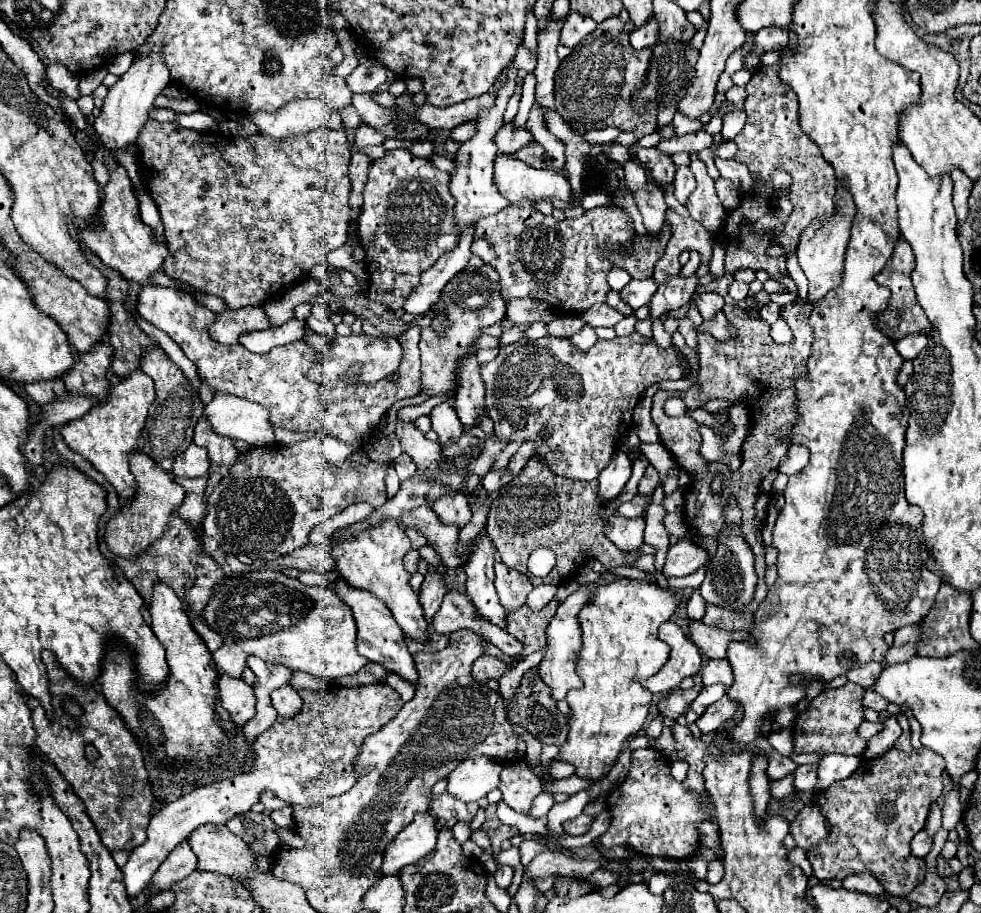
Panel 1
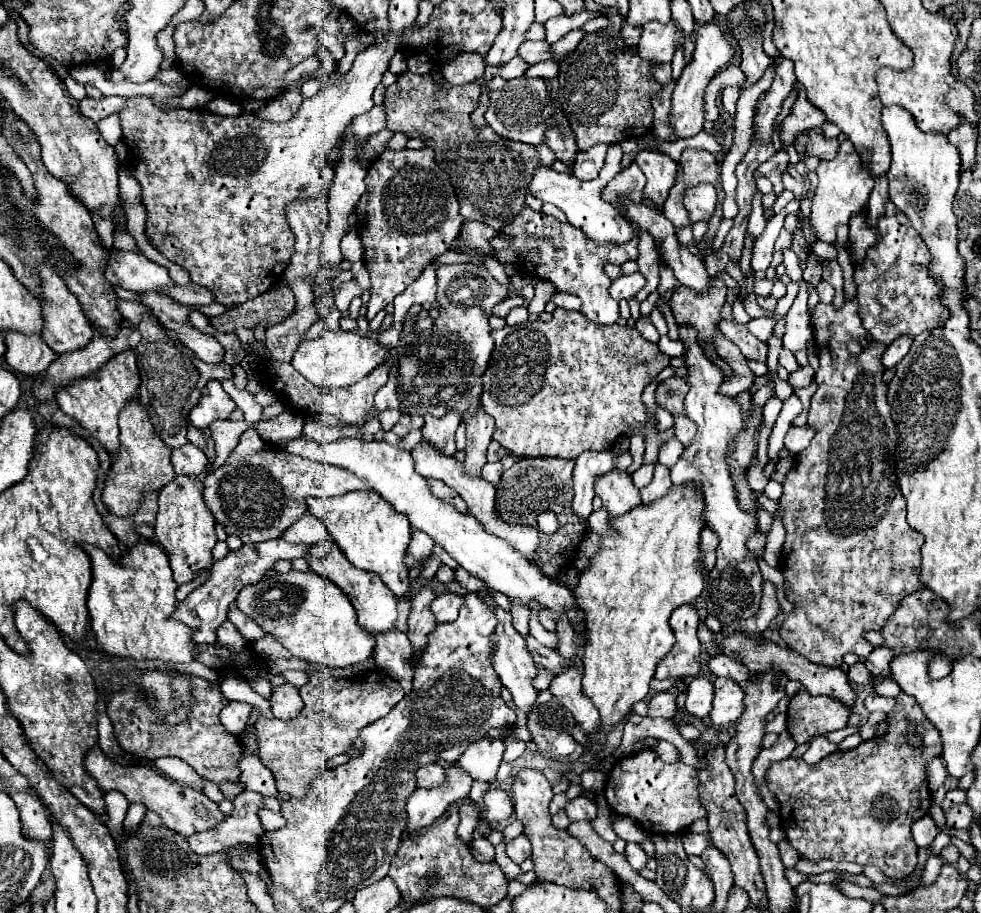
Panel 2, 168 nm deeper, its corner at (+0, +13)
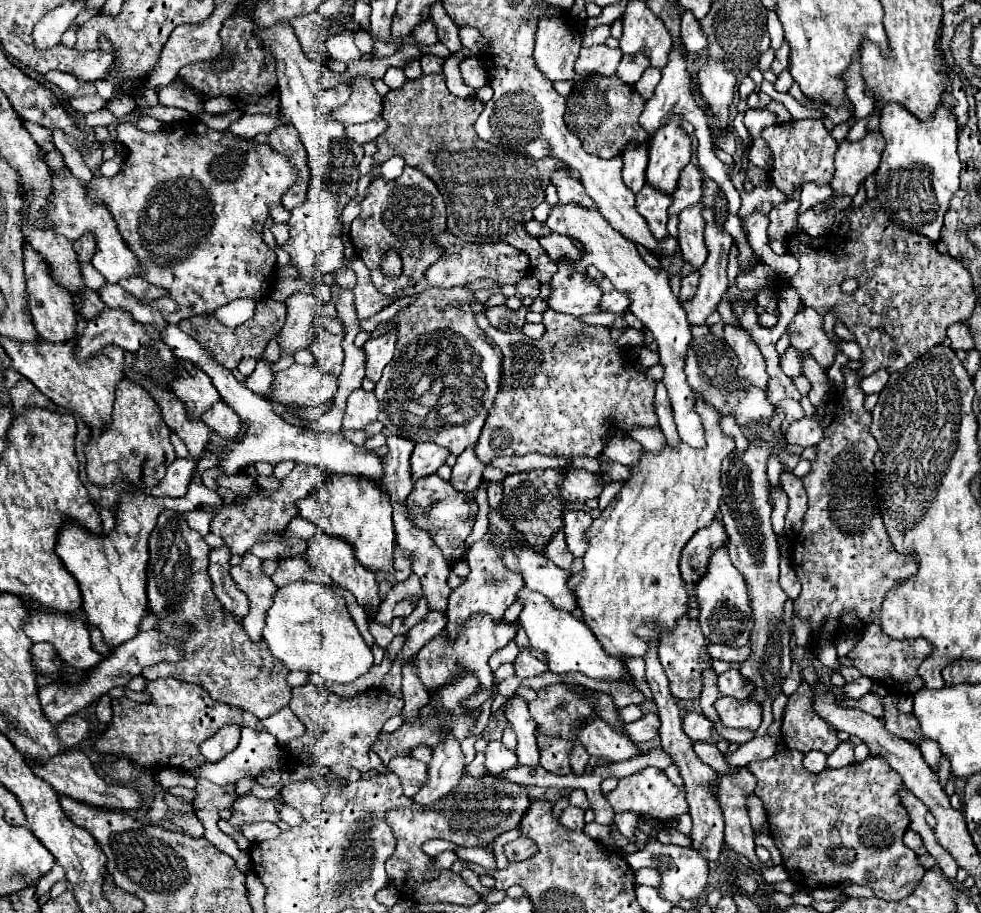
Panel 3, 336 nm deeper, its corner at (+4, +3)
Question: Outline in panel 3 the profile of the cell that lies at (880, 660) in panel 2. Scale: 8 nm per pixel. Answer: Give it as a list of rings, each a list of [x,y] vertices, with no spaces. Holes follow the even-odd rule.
[[[861,676],[855,682],[849,682],[843,686],[843,696],[845,698],[861,698],[867,692],[871,692],[871,688],[875,686],[875,680],[871,680],[869,676]]]

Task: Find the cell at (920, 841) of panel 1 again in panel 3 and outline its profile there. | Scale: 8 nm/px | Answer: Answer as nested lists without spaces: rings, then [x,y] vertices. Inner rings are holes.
[[[907,830],[905,832],[905,838],[903,838],[903,842],[917,854],[917,856],[921,856],[921,854],[925,854],[925,846],[923,846],[923,840],[921,840],[921,836],[917,834],[917,832],[913,832],[913,830]]]

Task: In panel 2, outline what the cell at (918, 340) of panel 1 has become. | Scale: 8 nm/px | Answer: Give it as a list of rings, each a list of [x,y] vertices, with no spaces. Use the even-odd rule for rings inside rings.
[[[901,336],[901,338],[897,338],[891,346],[887,346],[885,354],[881,356],[881,364],[883,364],[883,368],[885,368],[885,370],[895,368],[895,366],[905,358],[905,354],[909,352],[911,342],[913,342],[913,338],[909,338],[909,336]]]

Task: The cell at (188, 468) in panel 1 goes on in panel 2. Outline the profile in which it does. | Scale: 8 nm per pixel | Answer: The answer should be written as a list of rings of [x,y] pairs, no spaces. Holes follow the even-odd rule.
[[[189,442],[189,444],[173,450],[171,464],[173,464],[177,476],[201,476],[209,462],[207,462],[205,454],[195,444]]]

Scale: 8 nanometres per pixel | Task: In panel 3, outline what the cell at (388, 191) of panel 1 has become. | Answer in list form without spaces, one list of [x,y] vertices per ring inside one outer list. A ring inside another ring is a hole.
[[[405,166],[397,180],[387,182],[377,178],[369,184],[361,202],[361,214],[353,220],[349,236],[355,252],[371,270],[375,288],[385,296],[395,296],[397,292],[413,288],[425,276],[427,266],[441,258],[441,246],[437,246],[437,234],[441,232],[447,232],[447,210],[443,196],[429,176],[421,174],[417,168]],[[389,250],[397,252],[403,262],[399,276],[385,276],[381,270]]]

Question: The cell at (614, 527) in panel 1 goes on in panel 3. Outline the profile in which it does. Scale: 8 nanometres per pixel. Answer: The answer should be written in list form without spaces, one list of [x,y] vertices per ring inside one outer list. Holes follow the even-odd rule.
[[[569,468],[567,476],[565,476],[565,482],[561,486],[561,498],[567,500],[567,502],[585,504],[591,498],[599,498],[605,484],[609,484],[609,482],[599,478],[597,474]]]

